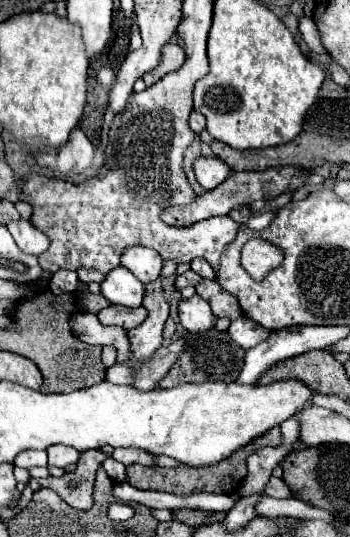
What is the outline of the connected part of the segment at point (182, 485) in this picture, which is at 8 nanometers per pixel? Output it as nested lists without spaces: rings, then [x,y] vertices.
[[[279,426],[271,428],[269,432],[265,432],[265,436],[259,436],[257,440],[249,442],[245,448],[239,448],[237,452],[233,452],[233,456],[229,456],[229,460],[221,460],[217,464],[209,464],[205,468],[189,468],[189,466],[179,466],[179,468],[149,468],[149,466],[141,466],[141,464],[131,464],[127,466],[127,482],[133,484],[135,488],[141,490],[157,490],[157,492],[169,492],[175,496],[191,496],[197,492],[209,492],[209,494],[235,494],[237,486],[243,482],[247,468],[245,468],[245,460],[249,454],[257,452],[259,448],[265,446],[279,446],[281,444],[281,432]]]

